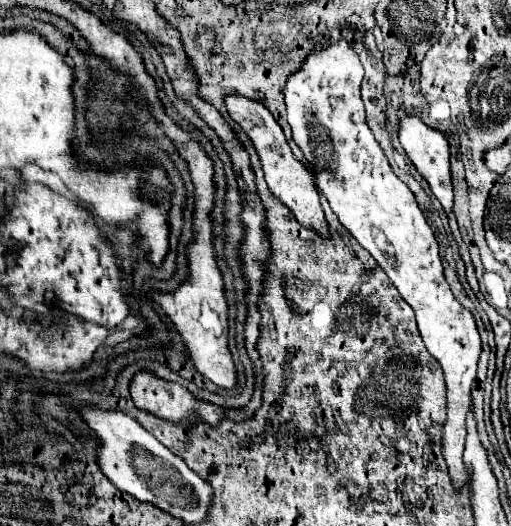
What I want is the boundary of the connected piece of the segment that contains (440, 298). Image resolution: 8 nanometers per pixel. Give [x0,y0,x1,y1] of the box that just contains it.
[283,41,481,487]

